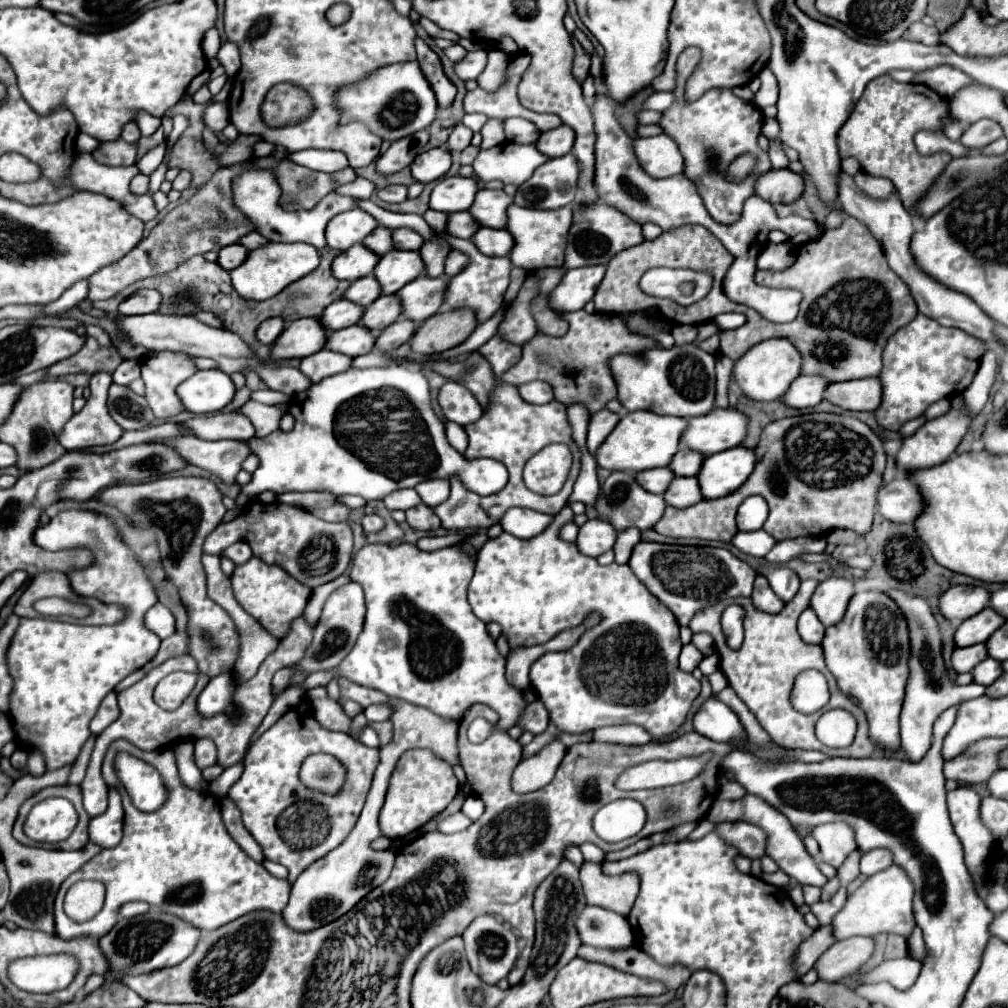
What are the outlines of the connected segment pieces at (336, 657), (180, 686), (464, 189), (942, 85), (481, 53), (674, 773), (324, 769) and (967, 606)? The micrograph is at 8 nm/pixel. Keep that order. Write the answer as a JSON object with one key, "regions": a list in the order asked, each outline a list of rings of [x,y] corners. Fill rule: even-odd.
{"regions":[[[[348,582],[344,586],[340,586],[336,592],[332,592],[332,596],[326,600],[322,616],[314,628],[314,640],[306,652],[306,656],[302,658],[302,662],[298,662],[298,666],[302,670],[316,672],[316,670],[334,670],[338,668],[338,664],[348,656],[350,648],[354,648],[358,634],[362,632],[362,624],[364,624],[364,614],[366,614],[366,602],[364,602],[364,592],[362,586],[358,582]]],[[[168,674],[154,690],[154,700],[164,710],[176,710],[194,688],[194,674]]],[[[442,178],[430,196],[430,208],[440,212],[462,212],[468,210],[478,192],[478,182],[472,178]]],[[[940,66],[922,74],[916,74],[914,82],[922,82],[926,86],[930,86],[932,90],[948,90],[946,94],[954,94],[960,88],[966,88],[970,84],[974,84],[972,78],[968,78],[964,72],[956,70],[956,68],[948,68],[948,66]]],[[[476,50],[468,52],[468,56],[456,64],[456,74],[462,80],[476,80],[482,68],[486,68],[486,50]]],[[[702,754],[698,758],[682,758],[674,762],[666,762],[666,760],[642,762],[622,772],[620,778],[616,780],[616,786],[620,790],[640,790],[640,788],[662,788],[662,786],[686,782],[698,776],[710,758],[712,754]]],[[[314,754],[304,760],[300,780],[306,782],[308,788],[318,788],[322,792],[326,790],[328,794],[334,794],[344,784],[344,768],[330,754]]],[[[952,586],[940,596],[940,612],[952,622],[964,622],[988,606],[990,590],[984,586]]]]}

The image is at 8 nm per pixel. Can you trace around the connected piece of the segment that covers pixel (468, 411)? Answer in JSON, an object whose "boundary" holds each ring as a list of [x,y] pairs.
{"boundary":[[[446,382],[438,394],[438,402],[442,406],[442,412],[448,420],[460,424],[460,426],[466,426],[466,424],[472,424],[476,422],[484,410],[482,406],[478,404],[478,400],[472,396],[472,392],[458,384],[458,382]]]}

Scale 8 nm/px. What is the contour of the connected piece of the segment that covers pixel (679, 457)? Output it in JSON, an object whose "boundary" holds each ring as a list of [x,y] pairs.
{"boundary":[[[680,448],[678,454],[674,456],[674,460],[670,462],[670,468],[674,470],[674,474],[678,476],[696,476],[702,468],[706,456],[702,456],[700,452],[688,450],[688,448]]]}

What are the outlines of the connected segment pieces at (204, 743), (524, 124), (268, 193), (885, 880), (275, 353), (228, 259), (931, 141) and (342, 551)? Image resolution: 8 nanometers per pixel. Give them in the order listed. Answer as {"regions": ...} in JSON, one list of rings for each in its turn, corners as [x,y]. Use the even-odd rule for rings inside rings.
{"regions":[[[[202,738],[196,742],[196,764],[200,770],[214,764],[214,742],[210,738]]],[[[510,118],[510,120],[506,120],[504,122],[504,132],[506,132],[508,140],[520,142],[520,144],[536,142],[538,136],[540,136],[540,130],[532,122],[522,120],[522,118]]],[[[250,170],[250,172],[244,172],[242,176],[238,176],[234,180],[234,204],[256,224],[258,232],[262,236],[266,236],[270,242],[272,240],[274,242],[306,242],[306,244],[312,244],[314,248],[322,250],[326,246],[324,230],[326,230],[328,220],[332,216],[340,214],[340,212],[356,208],[356,200],[354,198],[338,196],[334,192],[330,192],[312,210],[298,210],[298,212],[282,210],[278,206],[278,198],[280,198],[280,186],[278,186],[276,176],[274,176],[272,170]]],[[[892,864],[890,868],[866,876],[866,882],[846,900],[846,906],[834,916],[834,938],[844,940],[850,936],[878,936],[878,934],[898,934],[902,938],[910,938],[910,932],[916,926],[912,912],[914,884],[906,876],[904,868]]],[[[302,318],[302,320],[294,320],[290,322],[284,332],[278,336],[278,340],[274,342],[274,350],[272,350],[272,358],[304,358],[310,356],[318,350],[324,348],[328,338],[326,328],[322,328],[322,324],[318,324],[318,318]]],[[[232,244],[232,246],[222,248],[218,254],[220,254],[218,264],[220,264],[224,270],[234,270],[236,266],[240,266],[240,264],[246,260],[248,248],[242,248],[242,244]]],[[[922,130],[916,134],[916,148],[922,152],[922,154],[934,154],[934,152],[948,152],[952,154],[954,158],[958,156],[966,156],[970,150],[964,148],[960,142],[952,142],[950,138],[946,138],[944,134],[940,132],[928,132],[928,130]]],[[[252,500],[246,504],[244,512],[229,522],[222,522],[216,530],[206,538],[204,552],[220,554],[229,545],[239,540],[248,542],[254,556],[266,564],[278,564],[298,582],[316,588],[344,574],[352,556],[352,530],[346,522],[324,522],[304,508],[288,506],[282,502],[264,504],[260,500]],[[245,528],[246,530],[240,530]]]]}

